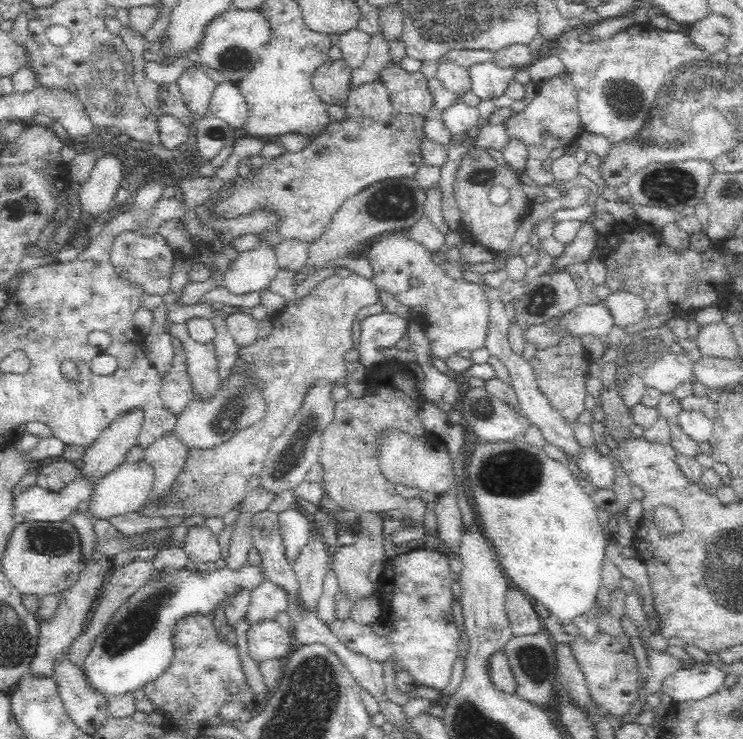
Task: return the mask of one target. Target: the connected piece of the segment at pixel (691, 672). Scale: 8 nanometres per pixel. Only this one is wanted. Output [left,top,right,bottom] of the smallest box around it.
[660,663,727,701]

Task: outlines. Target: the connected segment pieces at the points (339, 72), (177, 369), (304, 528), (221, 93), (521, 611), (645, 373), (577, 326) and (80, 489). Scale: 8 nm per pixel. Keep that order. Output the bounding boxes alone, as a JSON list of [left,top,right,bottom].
[[313,59,352,107],[159,336,195,415],[278,507,313,563],[209,82,247,130],[505,586,546,637],[640,350,694,393],[556,301,614,337],[13,476,97,522]]

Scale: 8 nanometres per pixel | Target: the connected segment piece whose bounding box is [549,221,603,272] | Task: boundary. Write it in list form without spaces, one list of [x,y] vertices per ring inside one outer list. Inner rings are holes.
[[[591,221],[584,222],[580,230],[578,230],[574,242],[566,245],[566,252],[560,258],[553,259],[553,264],[549,271],[564,270],[570,265],[588,261],[592,256],[592,252],[594,252],[594,248],[598,247],[597,241],[602,236]]]

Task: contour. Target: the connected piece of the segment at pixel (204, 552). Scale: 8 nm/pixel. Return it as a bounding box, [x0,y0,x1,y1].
[181,523,222,566]

